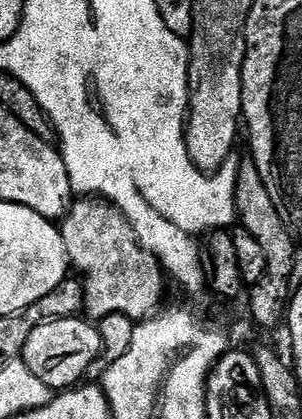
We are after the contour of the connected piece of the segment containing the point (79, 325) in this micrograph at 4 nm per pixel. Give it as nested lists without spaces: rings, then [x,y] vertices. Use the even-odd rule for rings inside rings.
[[[84,316],[64,317],[54,321],[42,321],[27,335],[20,360],[31,367],[32,373],[54,391],[68,391],[86,380],[89,368],[102,356],[98,326]]]

